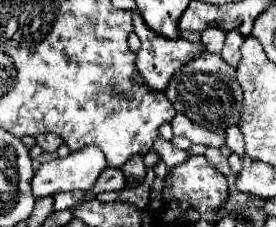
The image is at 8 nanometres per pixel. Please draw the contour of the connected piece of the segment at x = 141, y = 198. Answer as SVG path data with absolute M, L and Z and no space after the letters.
M152 169L146 171L145 183L135 187L126 188L122 191L102 192L96 195L96 198L101 202L115 202L124 201L129 202L137 206L142 211L146 211L149 208L150 203L150 190L153 181L156 178L156 174Z

